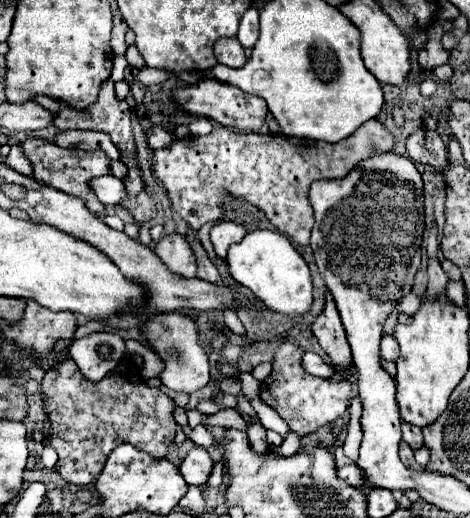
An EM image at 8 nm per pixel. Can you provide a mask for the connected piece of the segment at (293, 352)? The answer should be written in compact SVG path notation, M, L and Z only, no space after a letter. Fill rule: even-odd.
M284 340L276 348L272 360L272 372L260 386L260 400L264 400L264 404L274 408L294 434L304 438L314 434L320 426L336 422L346 414L352 384L348 380L324 380L308 374L302 368L302 356L304 356L304 348L288 340Z

